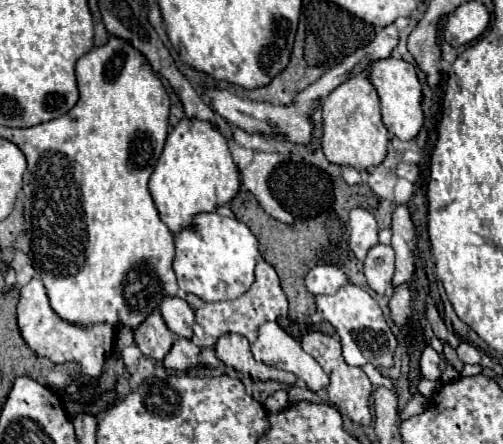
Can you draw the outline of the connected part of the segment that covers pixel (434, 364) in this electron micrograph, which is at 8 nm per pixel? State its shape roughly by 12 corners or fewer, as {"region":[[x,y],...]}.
{"region":[[430,345],[422,351],[420,369],[430,381],[440,379],[440,355]]}

